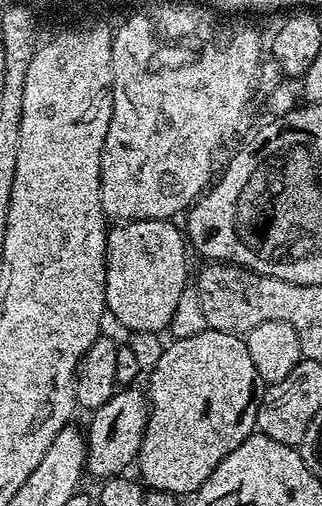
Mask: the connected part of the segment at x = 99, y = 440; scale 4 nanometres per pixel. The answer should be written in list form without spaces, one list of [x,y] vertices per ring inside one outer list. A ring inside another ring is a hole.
[[[119,388],[111,395],[110,400],[101,404],[90,415],[91,427],[86,427],[87,464],[88,475],[106,480],[120,477],[124,472],[132,469],[133,463],[138,459],[143,433],[147,427],[149,403],[147,395],[139,388]]]

